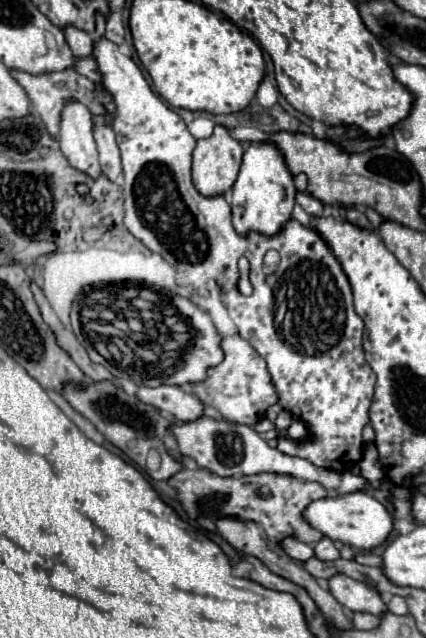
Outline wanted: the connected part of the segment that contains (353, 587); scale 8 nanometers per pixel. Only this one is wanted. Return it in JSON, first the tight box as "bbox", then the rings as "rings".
{"bbox":[328,574,388,616],"rings":[[[336,574],[328,580],[330,592],[332,596],[346,608],[350,608],[352,612],[368,612],[368,614],[376,614],[382,616],[388,608],[382,602],[380,594],[376,590],[372,590],[372,586],[364,584],[364,582],[356,582],[352,578],[348,578],[346,574]]]}

